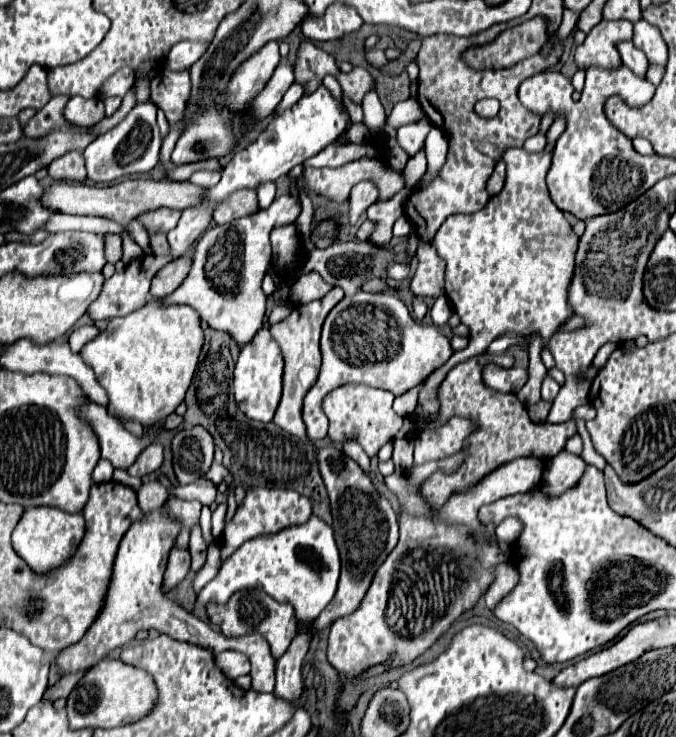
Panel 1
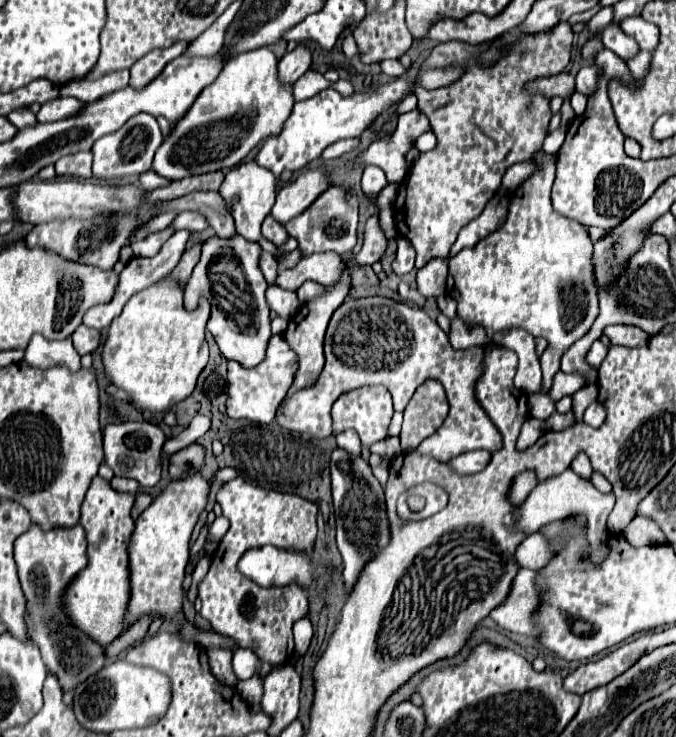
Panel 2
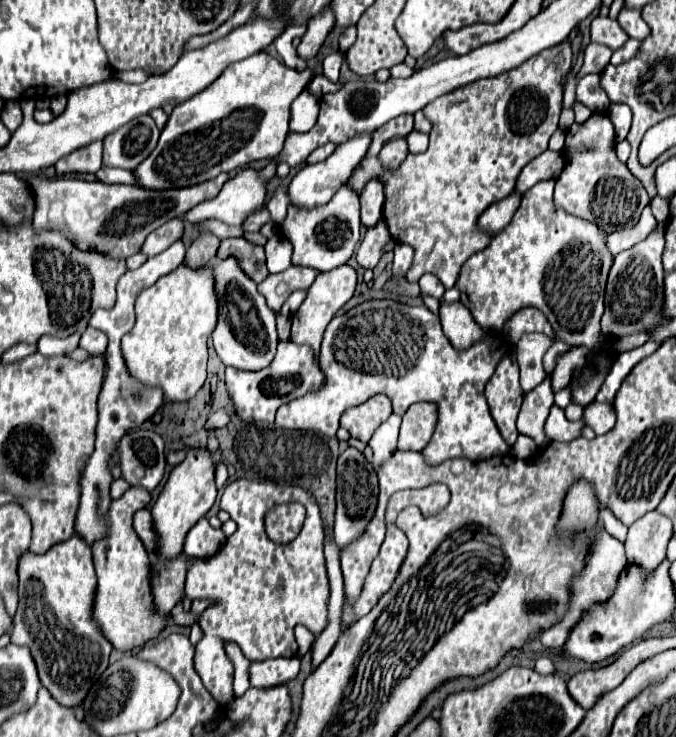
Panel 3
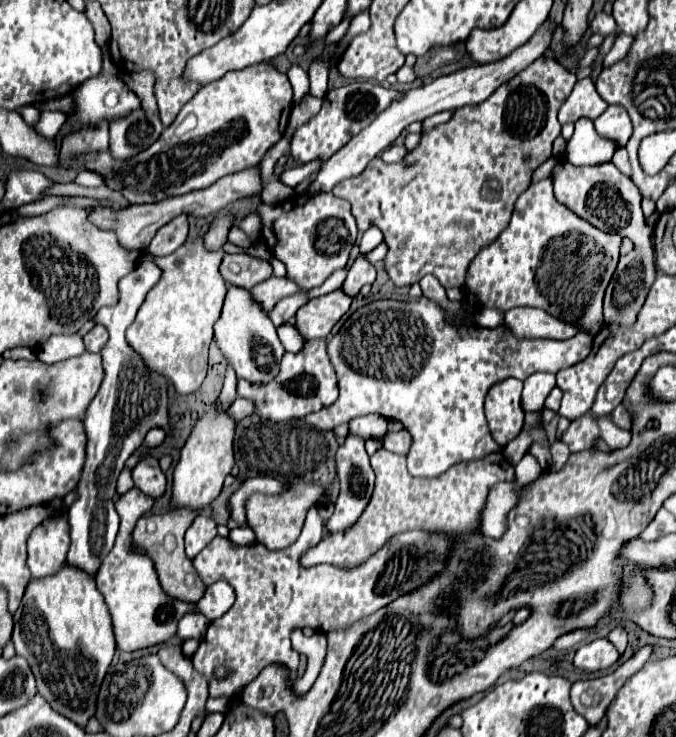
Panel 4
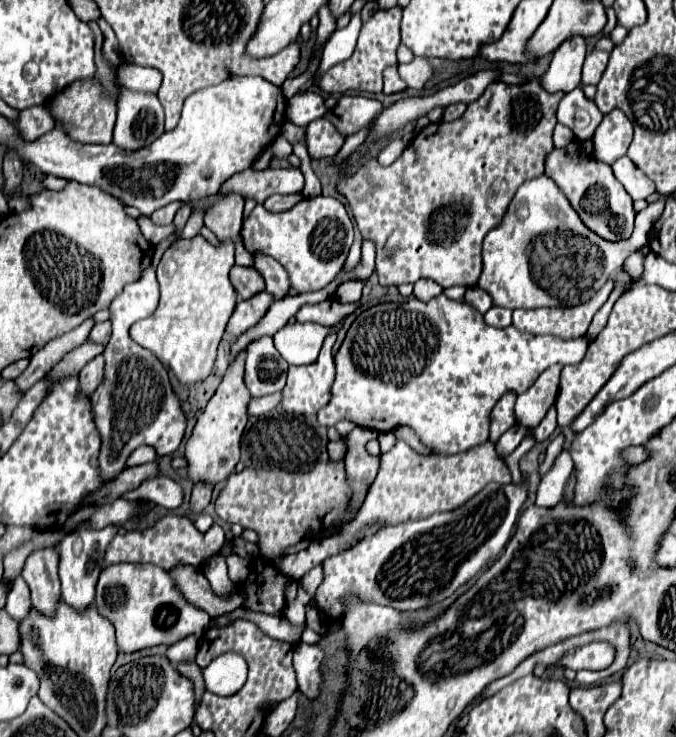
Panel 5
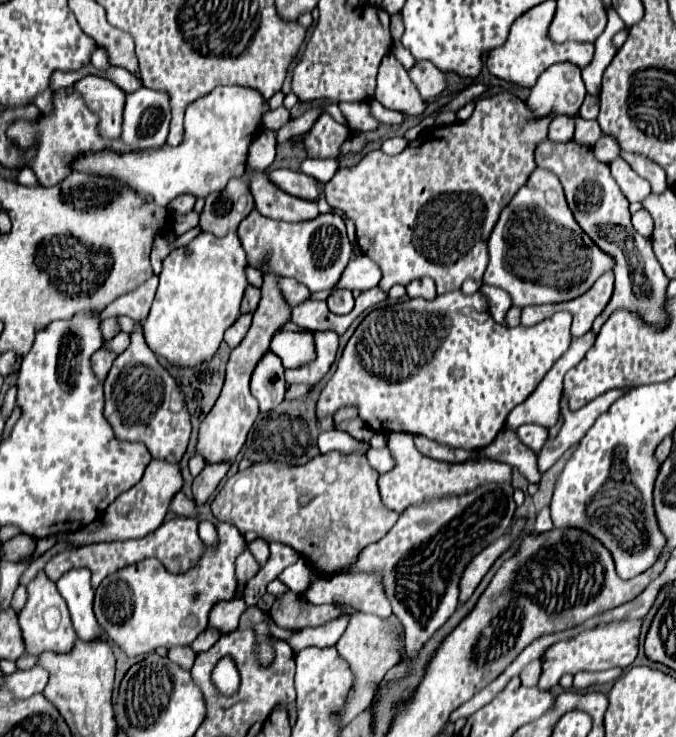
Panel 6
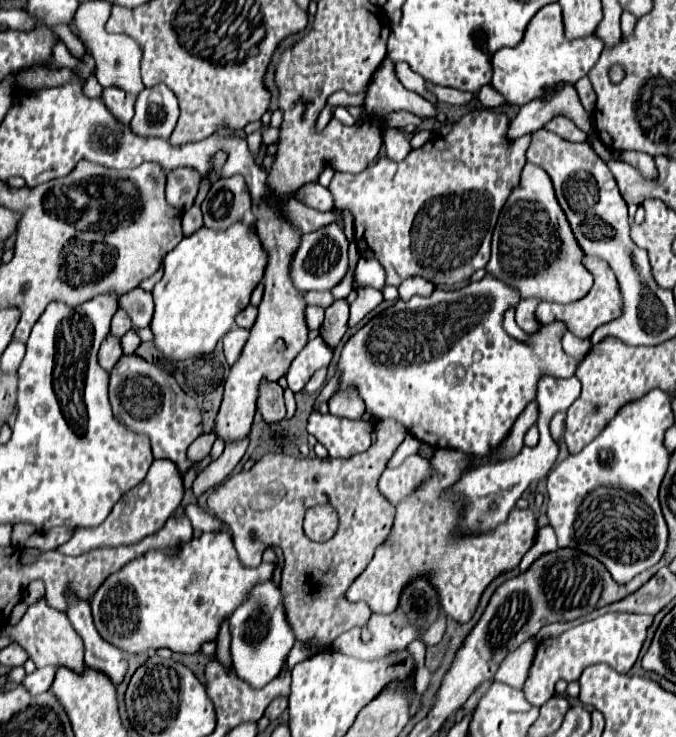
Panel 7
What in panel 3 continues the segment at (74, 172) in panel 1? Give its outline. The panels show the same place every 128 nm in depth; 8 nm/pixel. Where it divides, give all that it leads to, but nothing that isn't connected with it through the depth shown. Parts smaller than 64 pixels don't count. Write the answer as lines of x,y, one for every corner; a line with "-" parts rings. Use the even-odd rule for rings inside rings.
102,140
92,142
86,148
78,148
76,152
60,158
56,162
56,172
58,176
68,174
68,172
90,172
94,174
102,166

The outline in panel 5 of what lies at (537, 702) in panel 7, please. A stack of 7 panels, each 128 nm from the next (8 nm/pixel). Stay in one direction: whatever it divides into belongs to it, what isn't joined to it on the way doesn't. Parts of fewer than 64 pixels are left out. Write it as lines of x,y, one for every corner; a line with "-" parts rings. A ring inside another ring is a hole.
590,642
584,648
574,648
560,658
562,668
572,670
604,670
608,668
615,658
615,649
604,642

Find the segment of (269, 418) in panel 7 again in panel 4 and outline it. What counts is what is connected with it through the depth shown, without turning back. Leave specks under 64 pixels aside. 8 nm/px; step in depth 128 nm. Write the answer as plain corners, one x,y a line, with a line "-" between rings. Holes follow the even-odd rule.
228,286
220,320
214,324
214,338
218,340
218,346
228,362
234,366
238,378
244,378
252,384
268,384
278,376
278,364
284,356
284,348
268,314
260,312
260,308
256,308
256,304
248,300
248,290

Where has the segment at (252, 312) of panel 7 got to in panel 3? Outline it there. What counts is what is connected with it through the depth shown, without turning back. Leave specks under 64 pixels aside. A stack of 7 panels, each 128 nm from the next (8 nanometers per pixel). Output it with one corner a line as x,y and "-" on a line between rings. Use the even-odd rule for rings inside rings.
240,238
240,240
222,240
222,244
218,248
218,258
226,260
230,256
240,260
242,272
248,274
250,280
254,280
256,284
260,284
268,276
264,248
252,246
244,238

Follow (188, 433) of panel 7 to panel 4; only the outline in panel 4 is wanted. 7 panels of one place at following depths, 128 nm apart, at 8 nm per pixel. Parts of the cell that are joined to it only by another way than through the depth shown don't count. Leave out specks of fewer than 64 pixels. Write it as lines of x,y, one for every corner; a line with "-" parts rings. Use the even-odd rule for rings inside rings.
154,262
140,264
134,272
130,272
124,280
120,280
120,302
116,306
104,306
96,314
96,324
104,324
110,332
110,340
102,348
102,366
104,366
104,380
88,406
84,426
88,434
88,448
86,448
86,464
76,488
78,500
68,510
68,524
70,524
70,550
66,564
74,566
88,576
96,576
102,560
114,546
118,534
118,514
114,510
114,494
116,494
116,480
122,472
126,460
132,456
134,450
140,448
144,436
152,428
162,428
166,434
172,432
170,416
168,416
168,396
166,388
168,382
162,374
152,374
144,360
136,354
136,350
126,342
126,328
134,322
136,312
146,300
150,288
160,280
160,268

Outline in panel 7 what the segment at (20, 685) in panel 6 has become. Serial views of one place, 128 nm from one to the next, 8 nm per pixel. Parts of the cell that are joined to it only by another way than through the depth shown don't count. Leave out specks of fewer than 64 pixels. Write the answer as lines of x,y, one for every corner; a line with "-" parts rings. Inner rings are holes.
52,666
40,668
40,670
36,670
36,672
26,676
24,686
26,686
26,690
30,694
42,694
42,692
50,690
50,686
54,682
54,674
56,674
56,668
52,668

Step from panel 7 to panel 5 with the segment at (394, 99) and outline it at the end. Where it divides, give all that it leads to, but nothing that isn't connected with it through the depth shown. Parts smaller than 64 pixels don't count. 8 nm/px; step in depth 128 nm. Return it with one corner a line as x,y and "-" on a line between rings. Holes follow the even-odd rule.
388,66
384,70
384,94
394,94
394,92
402,92
406,90
406,82
398,76
398,68
396,66

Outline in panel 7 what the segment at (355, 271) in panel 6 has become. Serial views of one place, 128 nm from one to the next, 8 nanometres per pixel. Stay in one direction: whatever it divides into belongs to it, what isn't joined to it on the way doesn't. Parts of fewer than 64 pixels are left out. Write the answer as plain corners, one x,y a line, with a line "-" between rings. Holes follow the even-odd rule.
360,258
356,264
356,280
358,280
358,286
374,286
374,288
382,290
386,284
384,282
386,274
384,274
384,268
380,266
380,262

